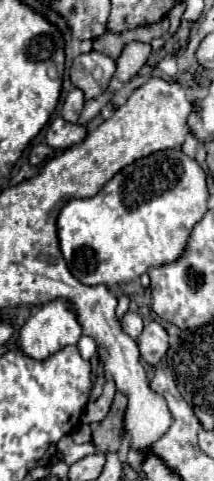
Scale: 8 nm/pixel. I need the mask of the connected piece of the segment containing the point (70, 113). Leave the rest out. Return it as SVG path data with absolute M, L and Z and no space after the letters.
M71 90L63 102L63 110L61 110L61 116L67 120L67 122L77 122L81 110L83 110L83 92L81 90Z

